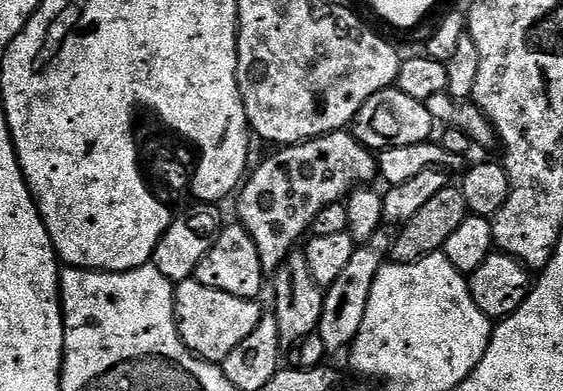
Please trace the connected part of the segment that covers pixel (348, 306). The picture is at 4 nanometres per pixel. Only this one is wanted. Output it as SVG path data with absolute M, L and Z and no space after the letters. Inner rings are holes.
M391 228L376 229L369 241L357 244L350 255L350 263L346 263L338 279L334 279L334 283L324 289L324 306L318 332L329 354L335 355L339 349L347 350L358 335L358 327L362 327L362 319L366 316L366 303L370 303L370 287L374 287L378 271L389 260L395 241L396 233Z

